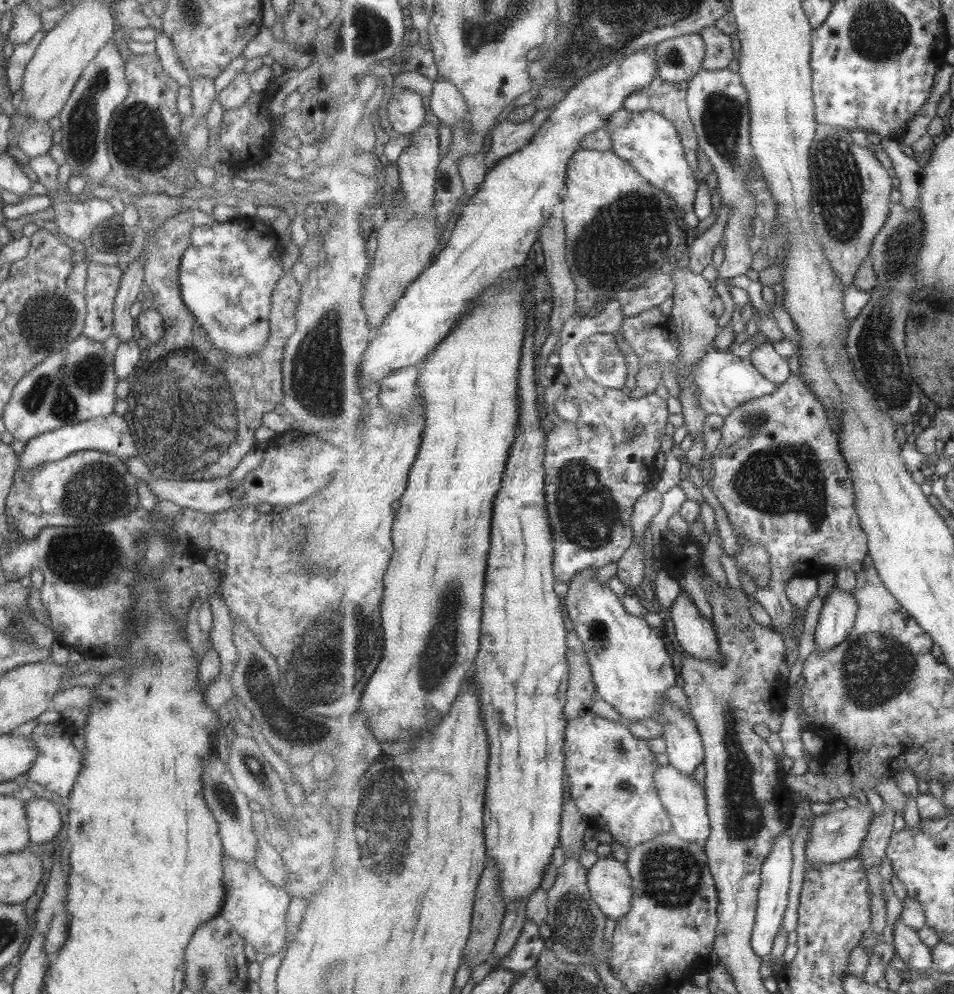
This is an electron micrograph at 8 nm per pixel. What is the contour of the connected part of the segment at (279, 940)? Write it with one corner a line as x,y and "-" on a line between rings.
222,856
222,885
225,890
223,908
219,910
222,917
231,929
241,936
256,953
266,957
273,956
287,940
285,918
291,897
283,889
269,882
255,867
254,863
244,863
232,859
231,856

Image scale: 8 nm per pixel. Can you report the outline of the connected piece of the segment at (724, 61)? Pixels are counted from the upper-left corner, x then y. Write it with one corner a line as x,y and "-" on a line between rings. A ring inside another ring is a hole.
715,26
702,28
700,35
705,41
705,60
702,68
705,70
721,70
731,64
735,57
733,38

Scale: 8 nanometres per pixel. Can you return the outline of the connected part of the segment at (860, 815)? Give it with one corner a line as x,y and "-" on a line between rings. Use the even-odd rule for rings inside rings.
859,804
857,807
847,807
842,812
823,813
813,818
808,834
806,848
806,864
837,864
858,856
868,832
870,831
873,808
871,805

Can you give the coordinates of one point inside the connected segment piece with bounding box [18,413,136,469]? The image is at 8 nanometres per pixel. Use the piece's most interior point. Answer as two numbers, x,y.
109,434

